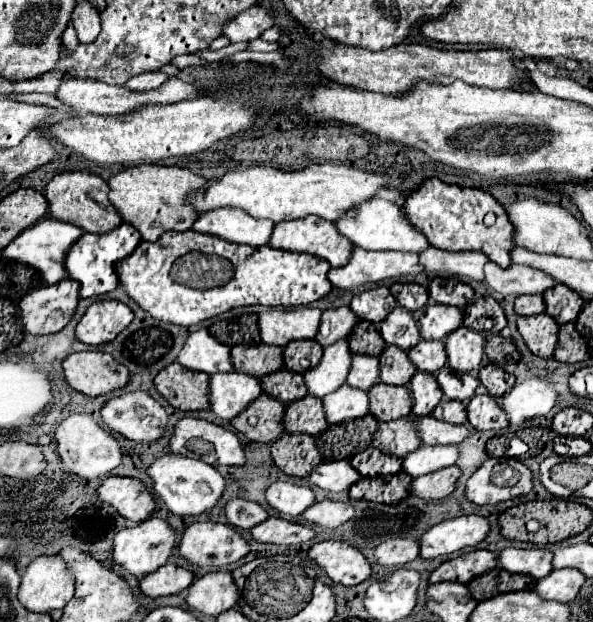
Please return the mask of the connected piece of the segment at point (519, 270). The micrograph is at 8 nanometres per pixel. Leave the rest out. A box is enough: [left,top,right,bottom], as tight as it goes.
[485,262,557,296]

